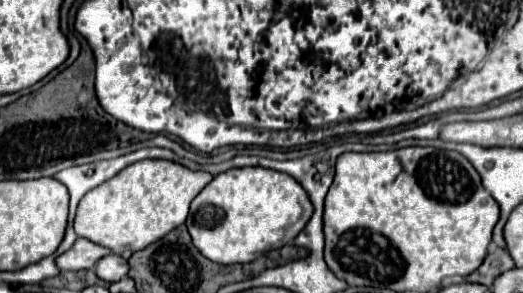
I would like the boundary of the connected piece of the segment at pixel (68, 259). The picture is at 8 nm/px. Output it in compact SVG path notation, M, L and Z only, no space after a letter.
M78 238L74 246L58 258L58 268L60 270L86 270L94 268L100 258L110 254L108 248L98 246L86 238Z

